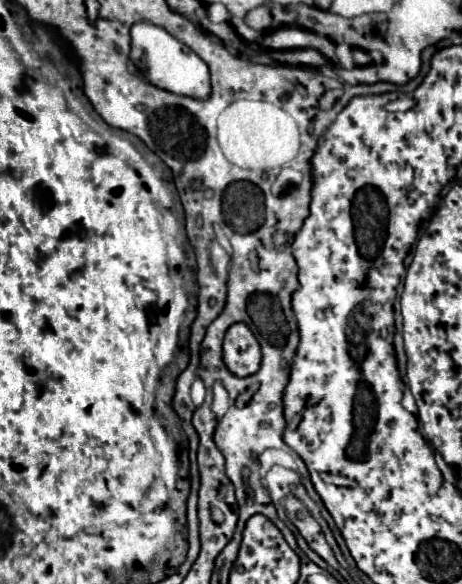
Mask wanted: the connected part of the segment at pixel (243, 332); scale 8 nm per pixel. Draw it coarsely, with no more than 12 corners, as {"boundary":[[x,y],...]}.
{"boundary":[[246,323],[224,337],[224,363],[248,377],[260,367],[260,345]]}

